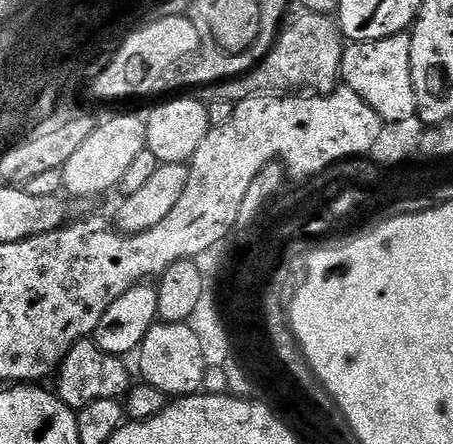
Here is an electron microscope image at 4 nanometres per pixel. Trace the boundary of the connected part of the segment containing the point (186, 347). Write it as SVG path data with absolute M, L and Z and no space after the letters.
M158 321L148 330L142 345L138 348L140 371L143 382L158 389L169 397L183 397L197 394L204 386L208 365L202 357L201 344L197 334L187 323L165 323Z

